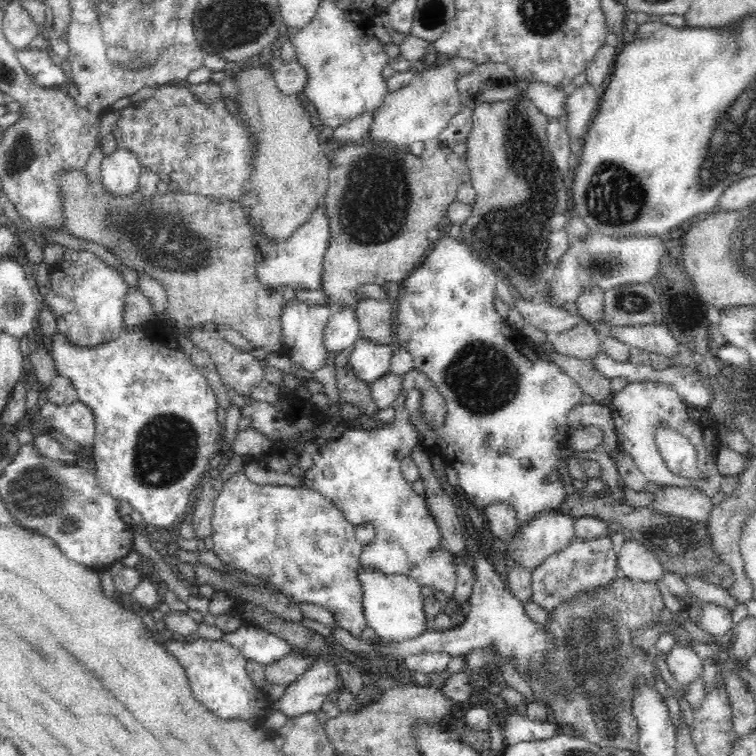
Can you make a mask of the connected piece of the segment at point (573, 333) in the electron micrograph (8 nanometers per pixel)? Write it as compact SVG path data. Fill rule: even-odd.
M584 325L556 333L551 337L554 350L572 358L593 360L601 349L604 338L598 332Z

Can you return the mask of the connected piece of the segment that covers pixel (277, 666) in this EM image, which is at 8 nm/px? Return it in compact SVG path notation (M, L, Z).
M298 652L287 654L277 662L265 666L265 682L290 686L308 670L309 663L310 661Z

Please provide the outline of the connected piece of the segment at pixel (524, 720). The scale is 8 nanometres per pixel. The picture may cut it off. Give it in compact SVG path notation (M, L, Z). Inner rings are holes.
M508 710L502 718L504 722L505 742L508 745L520 744L520 742L545 742L552 740L560 732L558 724L554 721L530 720L527 715L520 714L519 711Z

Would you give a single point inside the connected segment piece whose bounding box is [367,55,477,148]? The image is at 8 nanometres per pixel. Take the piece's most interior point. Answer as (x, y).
(420, 110)

